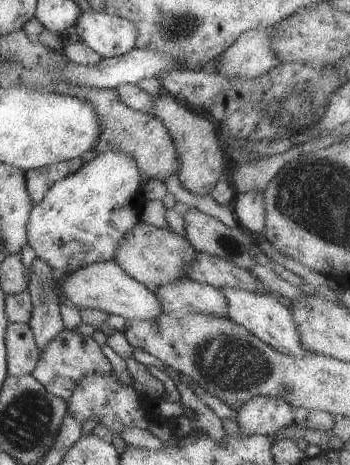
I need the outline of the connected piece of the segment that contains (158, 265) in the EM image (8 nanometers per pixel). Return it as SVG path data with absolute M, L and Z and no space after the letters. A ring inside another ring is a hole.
M140 220L118 243L113 260L130 278L154 290L160 285L184 277L183 270L195 254L196 250L187 237L181 237L172 230L158 228Z

